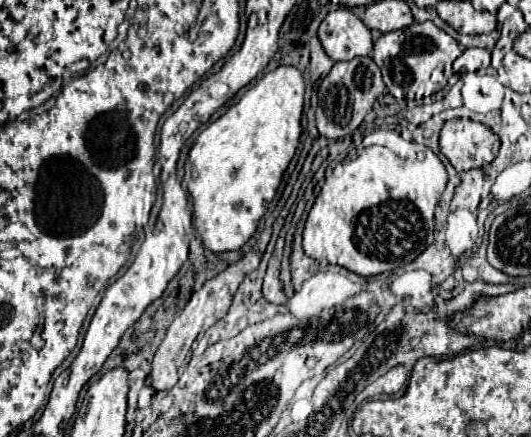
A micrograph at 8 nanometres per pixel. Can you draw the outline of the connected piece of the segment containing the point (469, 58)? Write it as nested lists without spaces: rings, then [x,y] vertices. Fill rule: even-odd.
[[[466,48],[462,56],[454,60],[454,72],[460,76],[488,66],[490,66],[490,50],[486,48]]]

